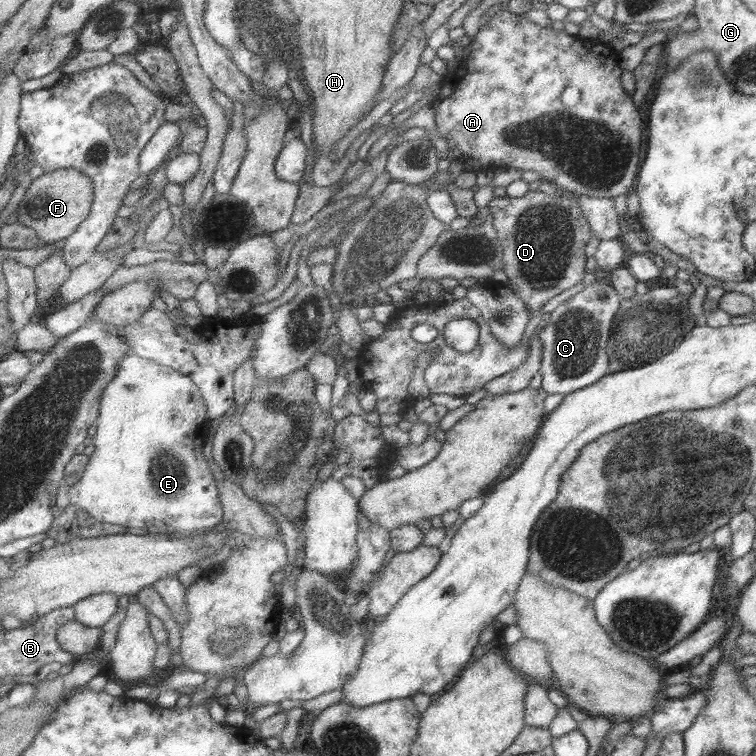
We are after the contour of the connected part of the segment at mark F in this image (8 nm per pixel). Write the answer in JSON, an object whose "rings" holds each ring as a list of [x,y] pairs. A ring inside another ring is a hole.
{"rings":[[[75,168],[44,172],[34,179],[18,204],[20,222],[34,229],[45,243],[65,241],[86,222],[96,197],[94,180]]]}

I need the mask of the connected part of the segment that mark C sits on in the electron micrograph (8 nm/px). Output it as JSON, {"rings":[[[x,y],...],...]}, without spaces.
{"rings":[[[595,280],[550,312],[545,327],[537,331],[543,347],[538,373],[545,394],[565,396],[593,384],[609,372],[606,346],[612,319],[622,300],[608,280]]]}

